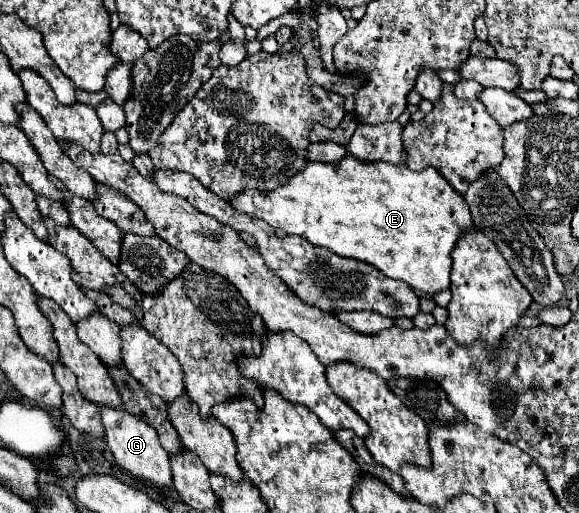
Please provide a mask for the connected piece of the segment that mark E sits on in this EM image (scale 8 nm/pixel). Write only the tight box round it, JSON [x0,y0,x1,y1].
[231,155,475,295]

